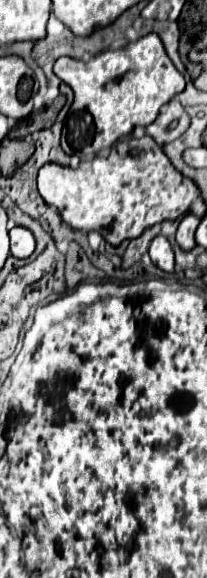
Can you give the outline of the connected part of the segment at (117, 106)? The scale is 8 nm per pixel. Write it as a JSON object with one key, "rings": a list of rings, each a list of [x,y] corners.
{"rings":[[[149,33],[121,49],[103,51],[91,61],[59,57],[55,75],[75,91],[75,101],[65,123],[67,139],[73,151],[85,159],[93,159],[101,149],[111,147],[135,127],[151,125],[159,109],[185,89],[185,79],[171,63],[157,33]]]}

